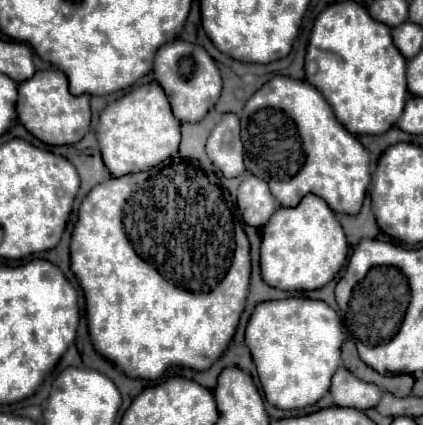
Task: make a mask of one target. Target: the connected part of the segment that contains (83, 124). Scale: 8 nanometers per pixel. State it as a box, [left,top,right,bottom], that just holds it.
[17,69,91,145]

